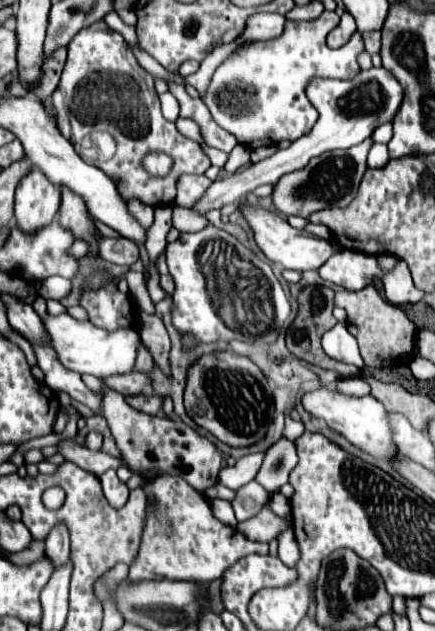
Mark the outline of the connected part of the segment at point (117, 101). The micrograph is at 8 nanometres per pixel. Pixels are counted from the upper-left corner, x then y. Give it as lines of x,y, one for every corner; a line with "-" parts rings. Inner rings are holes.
96,22
72,38
62,80
52,94
52,108
56,112
60,132
74,144
76,150
80,150
80,140
86,132
106,130
114,136
116,154
106,162
92,160
92,164
104,170
110,178
120,180
118,190
126,200
138,198
152,208
172,206
176,200
178,178
182,174
204,174
206,168
210,168
210,160
200,144
182,136
176,130
176,124
162,116
152,74
136,62
130,46
118,32
110,30
106,22
-
106,106
110,112
108,116
-
152,150
166,152
174,158
172,172
162,180
148,176
140,168
140,158

